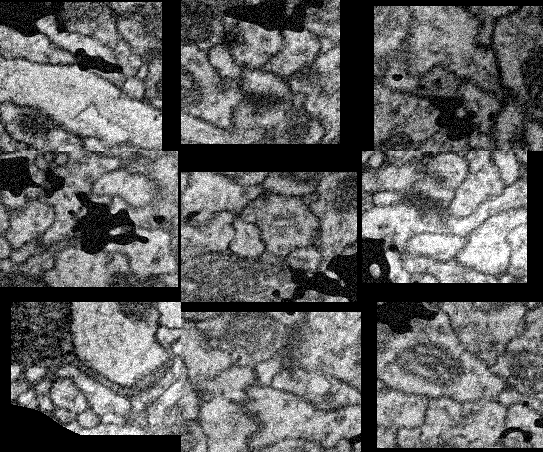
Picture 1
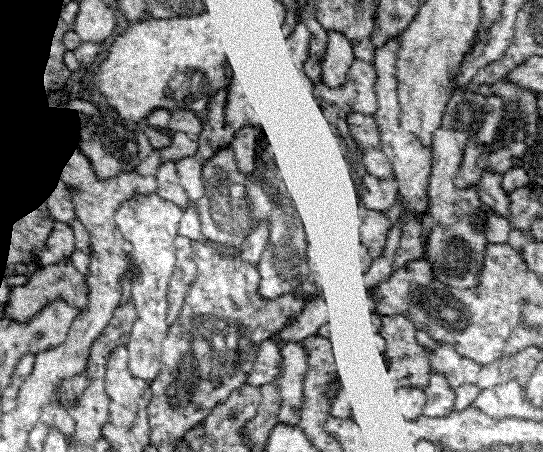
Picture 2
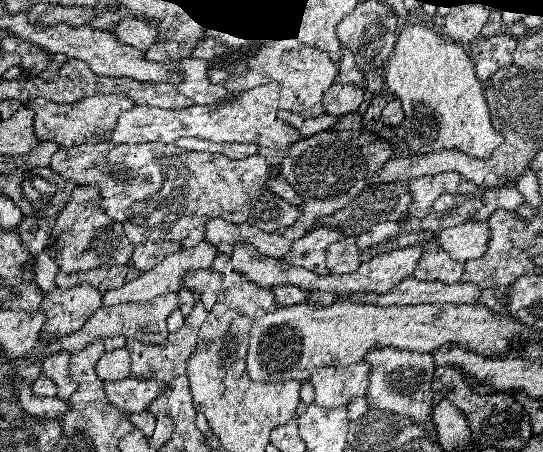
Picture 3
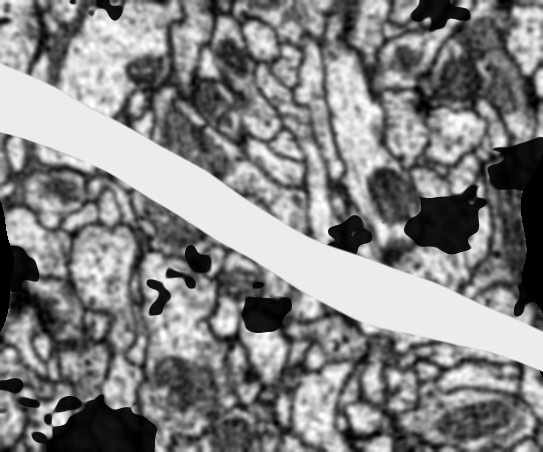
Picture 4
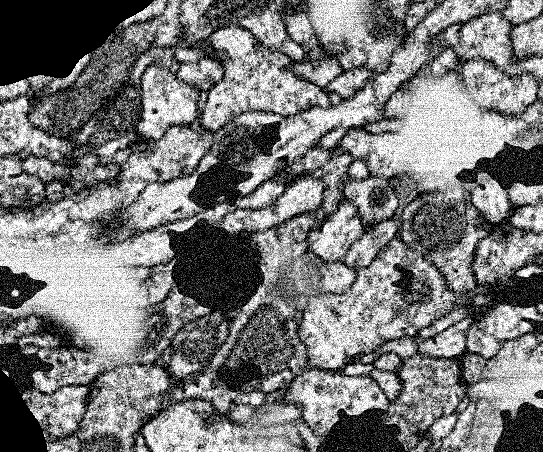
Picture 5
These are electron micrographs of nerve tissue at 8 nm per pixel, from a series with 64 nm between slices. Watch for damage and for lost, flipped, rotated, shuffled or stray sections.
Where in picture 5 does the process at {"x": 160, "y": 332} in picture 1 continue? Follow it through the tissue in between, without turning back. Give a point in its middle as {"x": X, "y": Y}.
{"x": 241, "y": 414}

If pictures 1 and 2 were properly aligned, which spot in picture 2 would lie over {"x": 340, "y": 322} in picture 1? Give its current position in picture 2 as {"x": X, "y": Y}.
{"x": 245, "y": 299}

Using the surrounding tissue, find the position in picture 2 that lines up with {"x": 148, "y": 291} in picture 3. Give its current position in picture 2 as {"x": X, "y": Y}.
{"x": 301, "y": 370}

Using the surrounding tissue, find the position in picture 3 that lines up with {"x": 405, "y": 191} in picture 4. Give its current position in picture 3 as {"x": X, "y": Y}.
{"x": 279, "y": 371}

